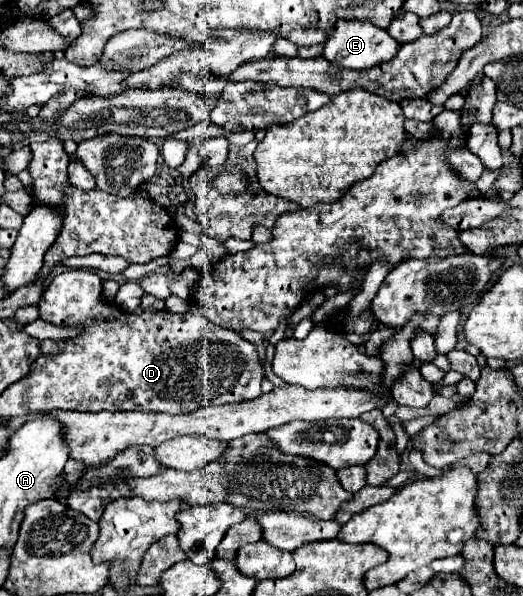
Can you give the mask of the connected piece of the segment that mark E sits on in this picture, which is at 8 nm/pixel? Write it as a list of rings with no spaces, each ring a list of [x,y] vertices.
[[[337,19],[331,35],[325,41],[323,57],[331,65],[341,67],[341,69],[369,69],[369,67],[375,67],[375,65],[395,57],[397,49],[399,49],[399,43],[393,37],[389,37],[389,33],[385,29],[371,25],[371,21]]]

